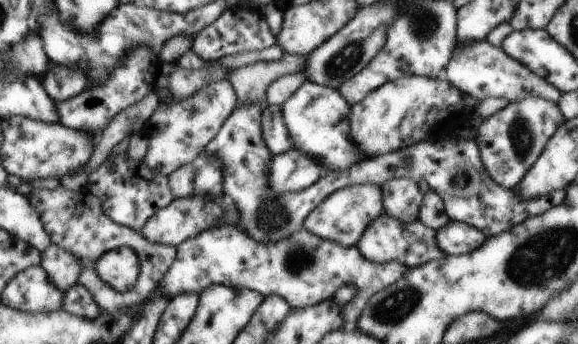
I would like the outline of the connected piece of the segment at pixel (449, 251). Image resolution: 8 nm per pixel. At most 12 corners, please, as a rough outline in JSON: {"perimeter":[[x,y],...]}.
{"perimeter":[[463,222],[438,229],[437,245],[447,256],[469,255],[488,240]]}

